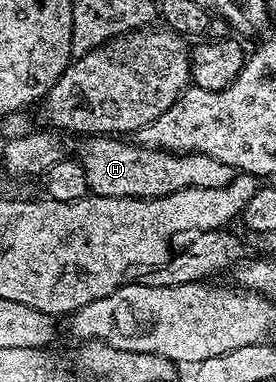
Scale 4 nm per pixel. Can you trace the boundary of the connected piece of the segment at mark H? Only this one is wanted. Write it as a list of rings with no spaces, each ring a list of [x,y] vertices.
[[[103,135],[103,136],[87,136],[86,141],[82,145],[82,154],[80,154],[80,160],[82,166],[84,167],[84,175],[88,179],[88,187],[90,188],[90,193],[96,197],[166,197],[170,193],[175,193],[181,189],[192,189],[195,185],[204,185],[208,187],[224,187],[232,178],[236,176],[235,170],[231,169],[230,166],[220,163],[216,159],[212,159],[208,155],[203,153],[167,153],[165,149],[155,149],[153,147],[147,147],[145,145],[140,145],[137,143],[131,143],[129,145],[129,140],[119,139],[114,135]]]

